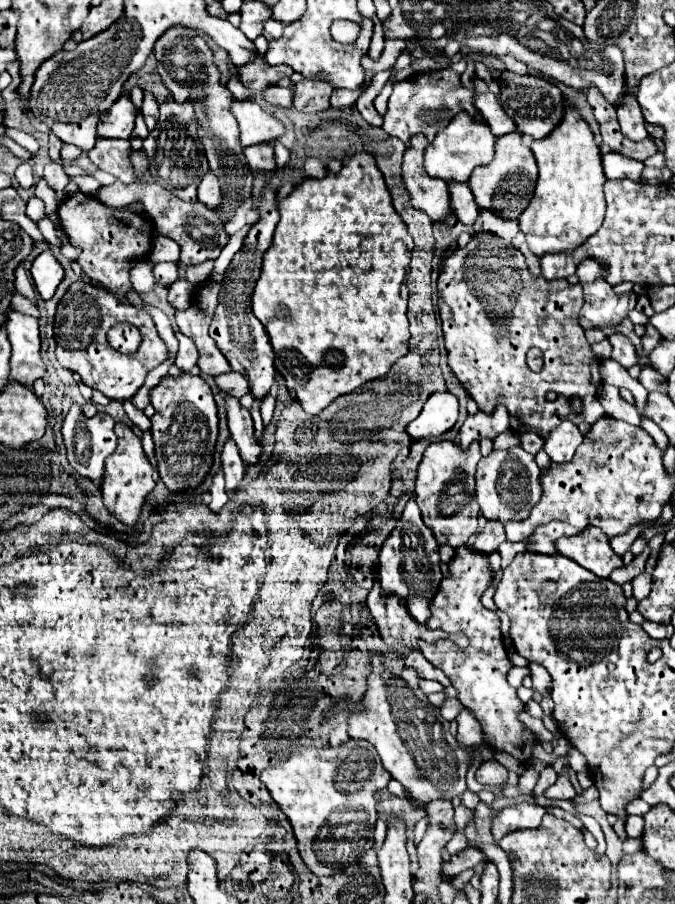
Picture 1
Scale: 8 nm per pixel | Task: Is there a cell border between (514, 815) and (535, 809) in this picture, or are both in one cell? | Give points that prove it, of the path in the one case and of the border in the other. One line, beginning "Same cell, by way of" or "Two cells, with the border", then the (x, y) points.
Same cell, by way of (517, 819)

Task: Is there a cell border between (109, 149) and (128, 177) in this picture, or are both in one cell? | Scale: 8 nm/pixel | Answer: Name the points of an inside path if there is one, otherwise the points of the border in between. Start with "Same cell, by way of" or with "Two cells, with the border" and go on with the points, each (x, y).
Same cell, by way of (122, 163)

